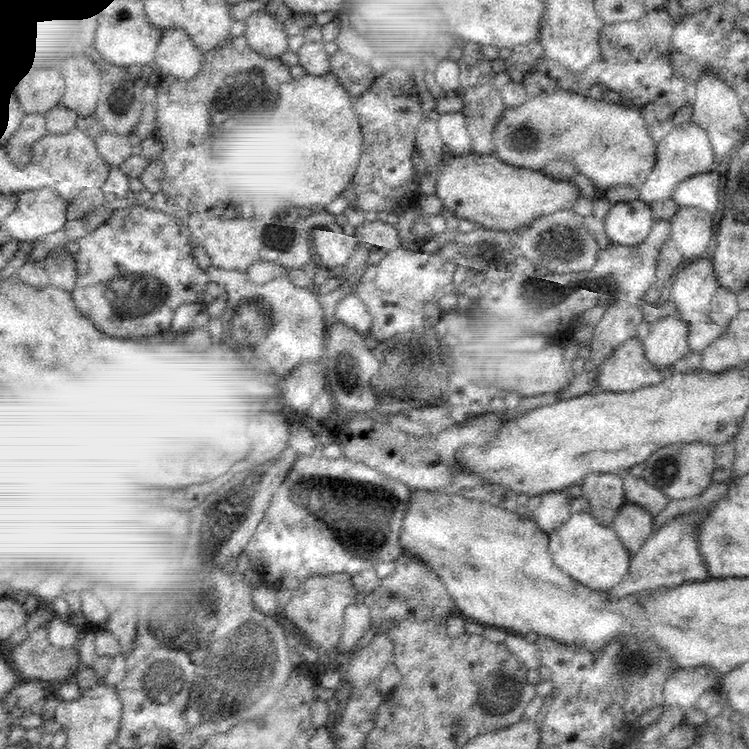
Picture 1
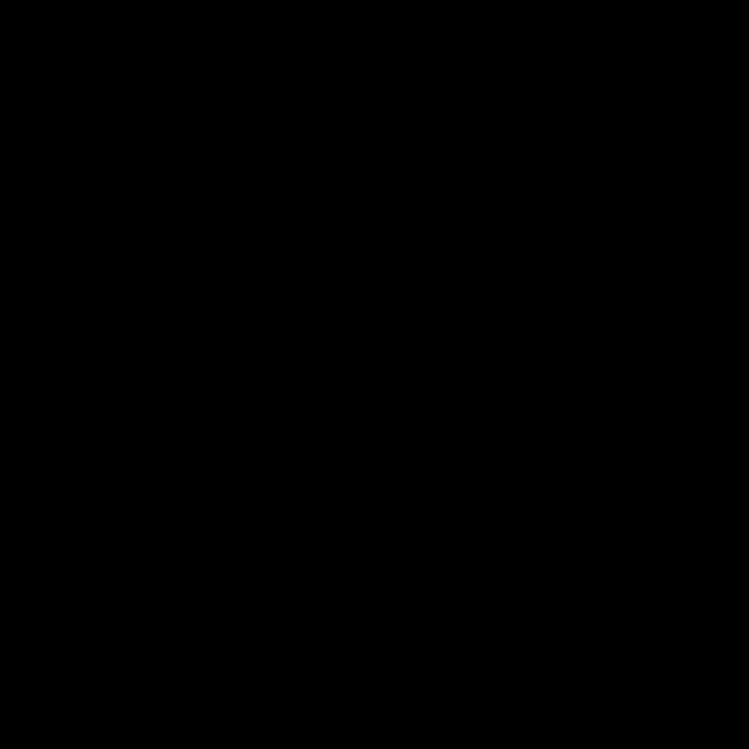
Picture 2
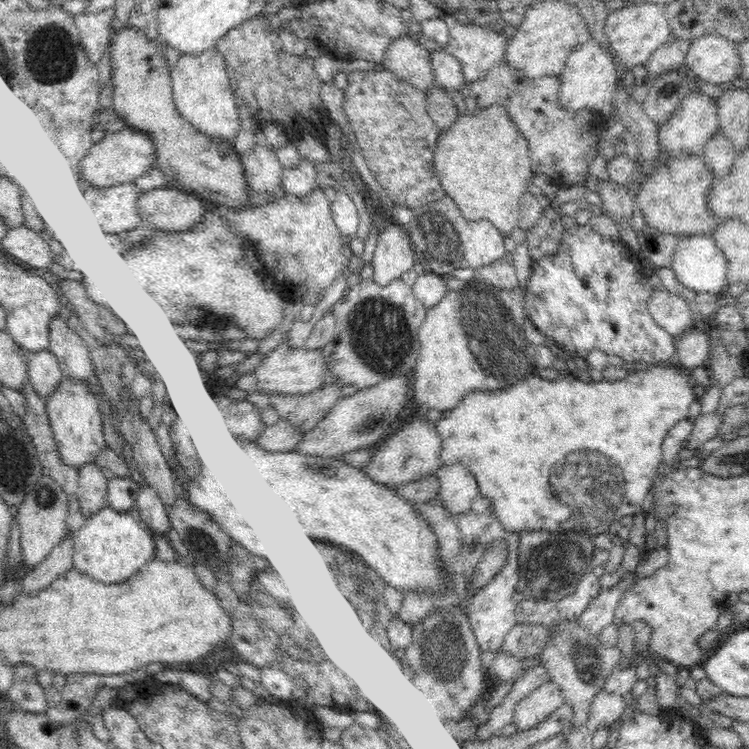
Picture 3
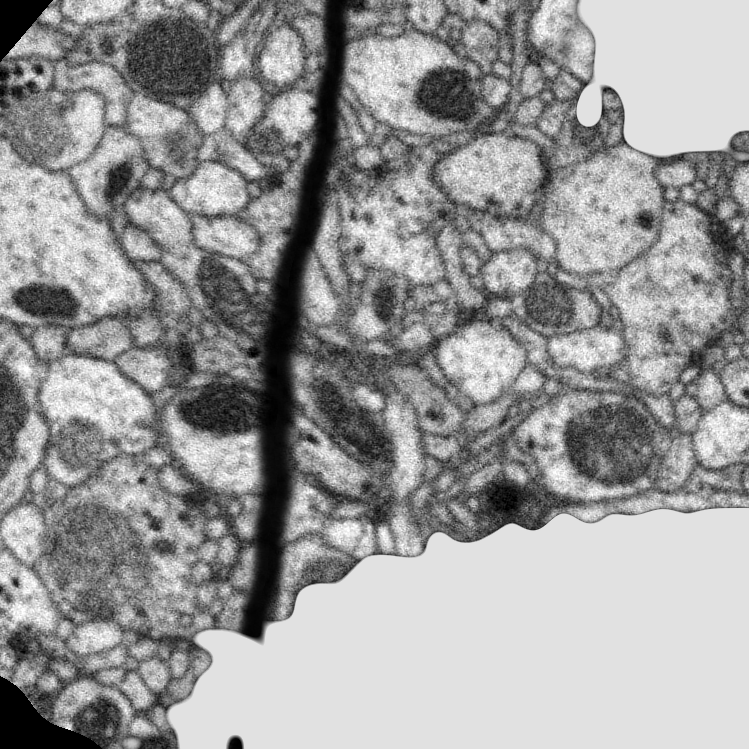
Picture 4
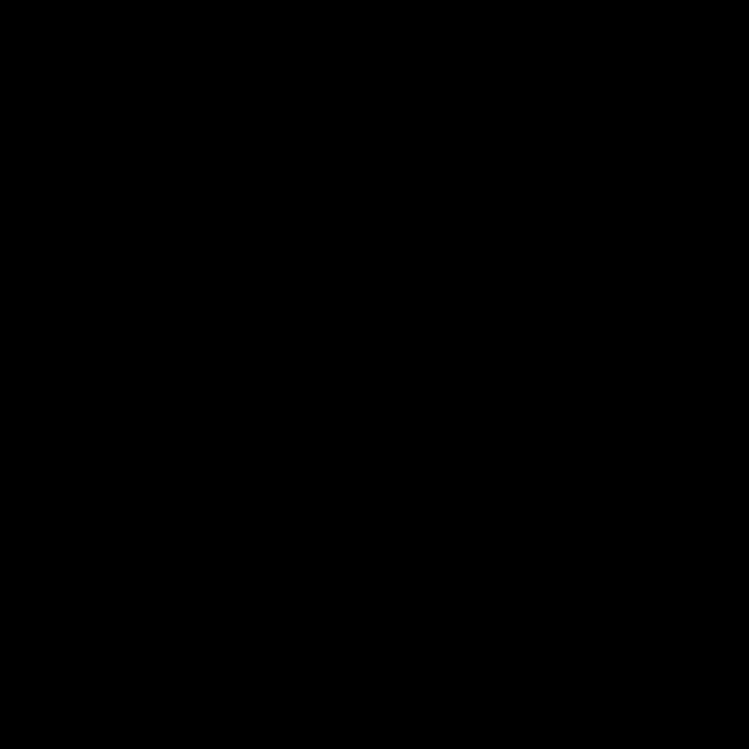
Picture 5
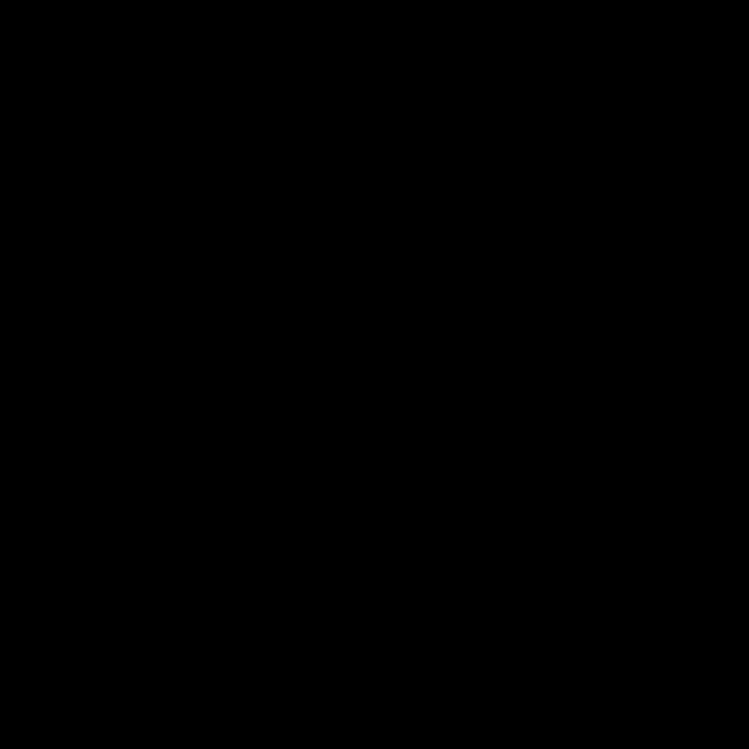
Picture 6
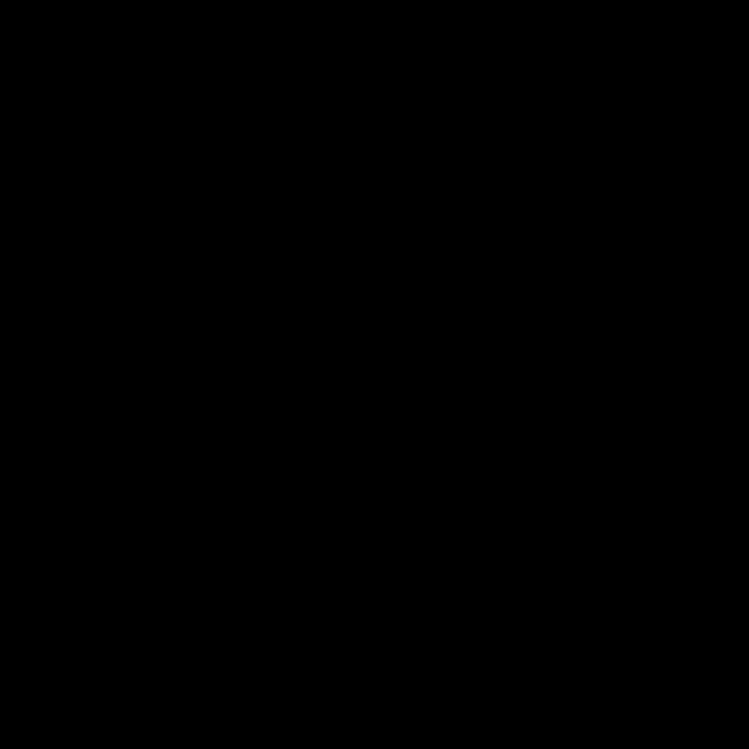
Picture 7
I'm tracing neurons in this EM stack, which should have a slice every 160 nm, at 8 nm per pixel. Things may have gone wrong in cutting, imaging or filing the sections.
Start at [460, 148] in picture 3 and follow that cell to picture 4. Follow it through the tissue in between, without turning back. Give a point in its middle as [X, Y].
[603, 214]

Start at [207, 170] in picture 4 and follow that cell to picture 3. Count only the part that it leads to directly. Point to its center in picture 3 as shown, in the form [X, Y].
[75, 419]

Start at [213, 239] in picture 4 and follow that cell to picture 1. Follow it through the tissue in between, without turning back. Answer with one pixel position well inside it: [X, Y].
[529, 375]

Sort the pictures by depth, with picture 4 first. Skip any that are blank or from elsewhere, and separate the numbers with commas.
4, 1, 3

